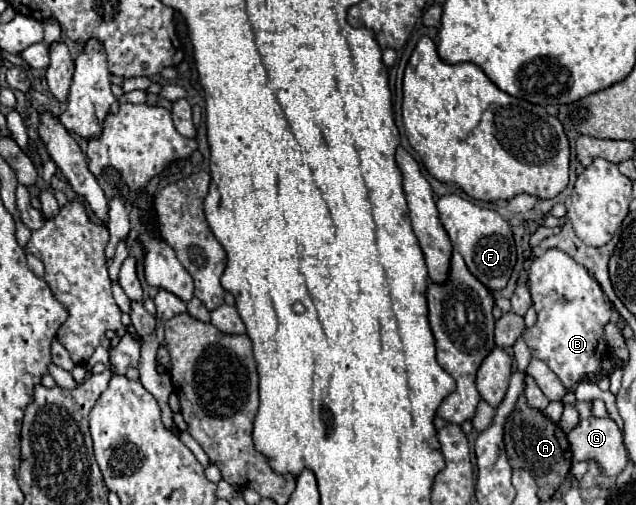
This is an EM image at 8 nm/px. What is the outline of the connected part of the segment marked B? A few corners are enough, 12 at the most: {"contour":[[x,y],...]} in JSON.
{"contour":[[565,251],[533,259],[531,355],[567,389],[597,375],[611,309]]}

